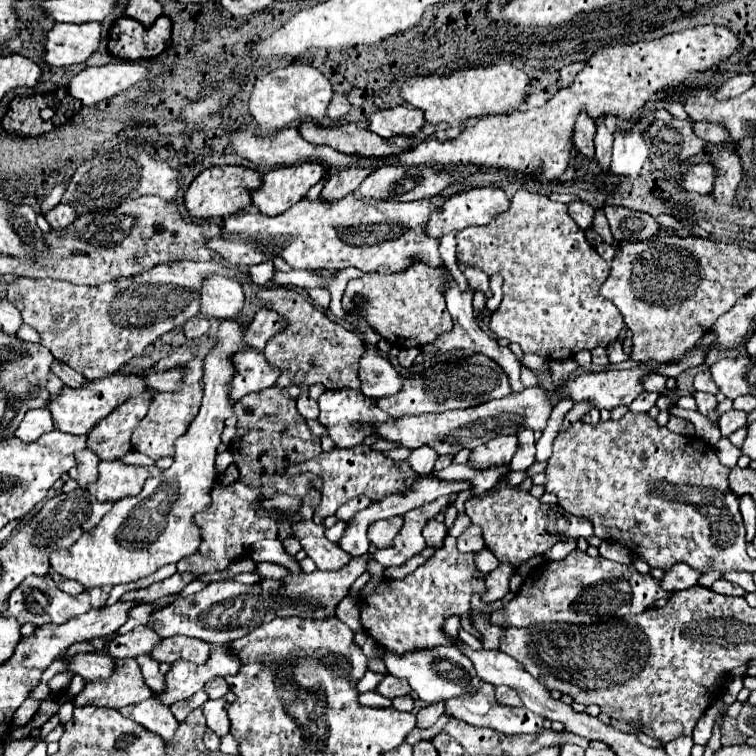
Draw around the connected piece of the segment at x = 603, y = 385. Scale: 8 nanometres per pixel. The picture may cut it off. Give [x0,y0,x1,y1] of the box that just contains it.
[561,359,661,409]

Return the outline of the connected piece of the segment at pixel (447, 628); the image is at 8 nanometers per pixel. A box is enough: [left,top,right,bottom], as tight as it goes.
[444,616,461,642]

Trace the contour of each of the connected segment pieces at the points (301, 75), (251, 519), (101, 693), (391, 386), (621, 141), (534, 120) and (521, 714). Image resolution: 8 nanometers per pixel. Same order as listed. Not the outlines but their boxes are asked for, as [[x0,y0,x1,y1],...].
[[249,63,333,135],[177,481,303,575],[75,659,153,707],[351,315,401,399],[611,131,649,179],[397,25,741,181],[445,683,545,735]]

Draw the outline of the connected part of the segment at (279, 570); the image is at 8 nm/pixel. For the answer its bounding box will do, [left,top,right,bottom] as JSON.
[257,563,289,581]

